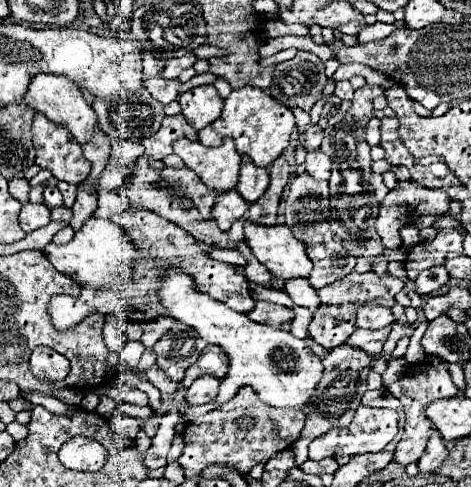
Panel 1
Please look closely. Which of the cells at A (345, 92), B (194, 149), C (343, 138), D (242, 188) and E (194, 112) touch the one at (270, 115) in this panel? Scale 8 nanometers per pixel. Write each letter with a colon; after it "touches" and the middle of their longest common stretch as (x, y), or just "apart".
A: apart
B: touches (221, 143)
C: apart
D: touches (252, 160)
E: touches (216, 119)

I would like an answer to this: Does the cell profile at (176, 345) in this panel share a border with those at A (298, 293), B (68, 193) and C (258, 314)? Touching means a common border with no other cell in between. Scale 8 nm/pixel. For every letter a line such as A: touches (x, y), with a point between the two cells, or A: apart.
A: apart
B: apart
C: apart

